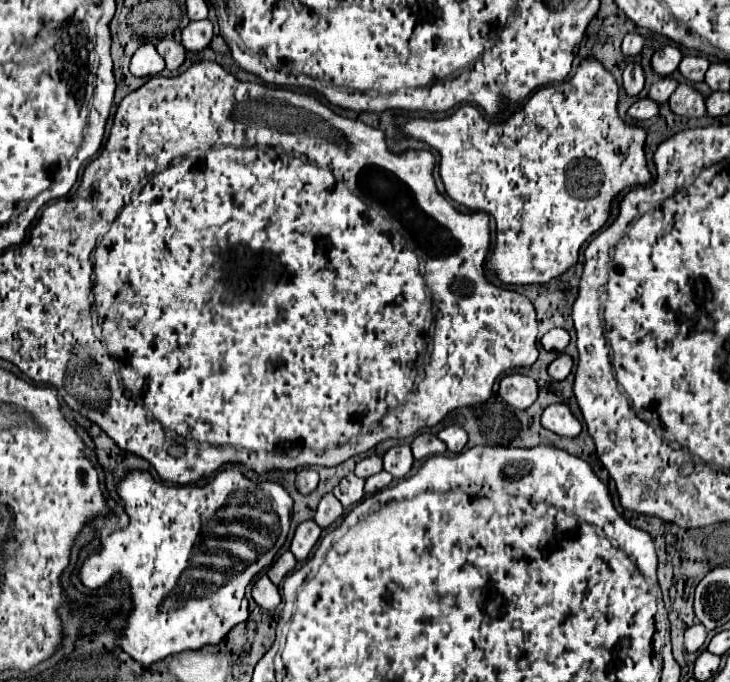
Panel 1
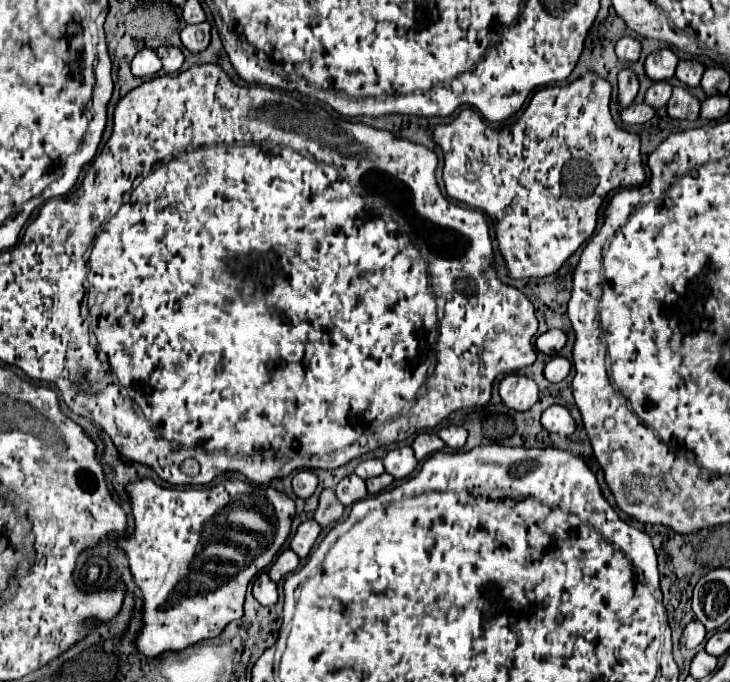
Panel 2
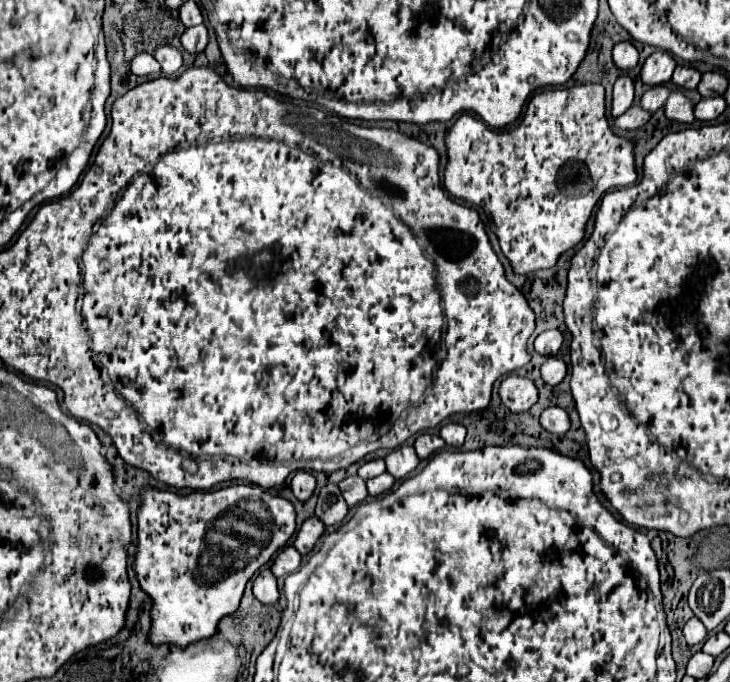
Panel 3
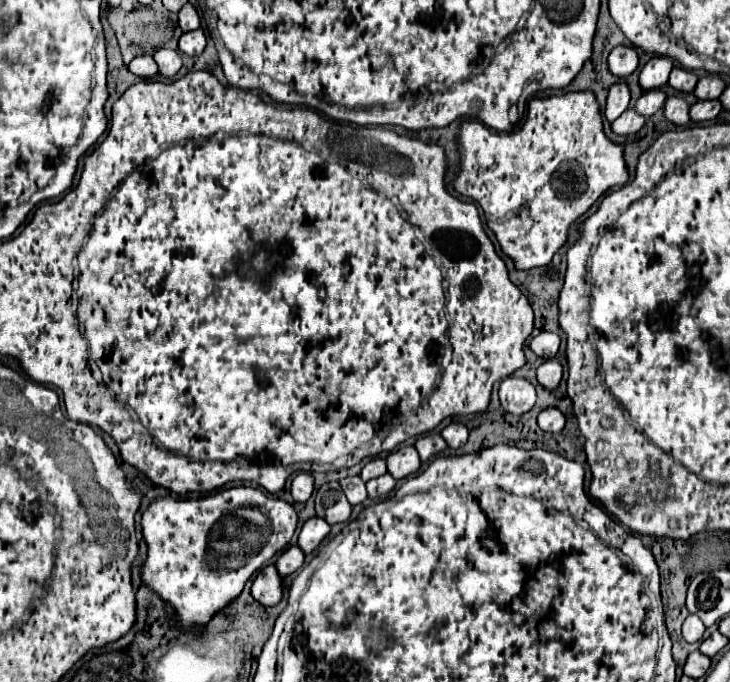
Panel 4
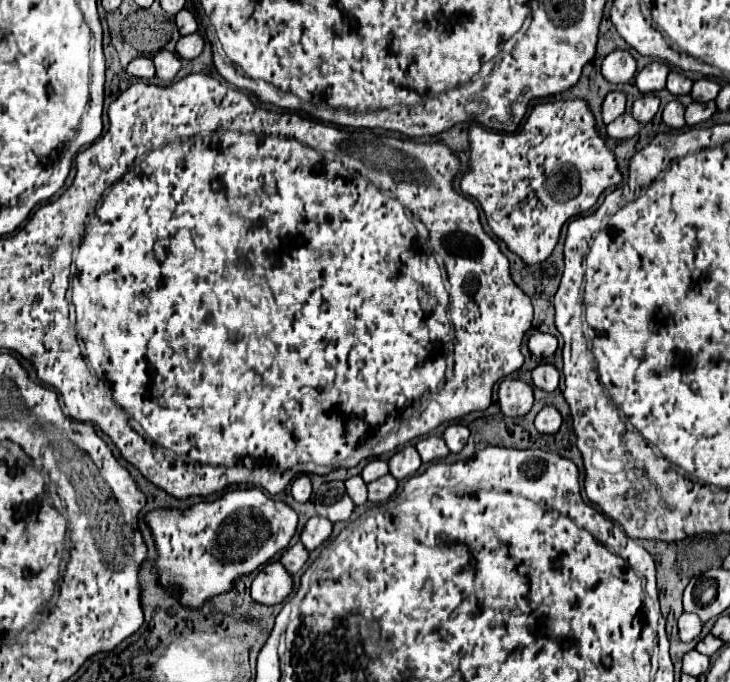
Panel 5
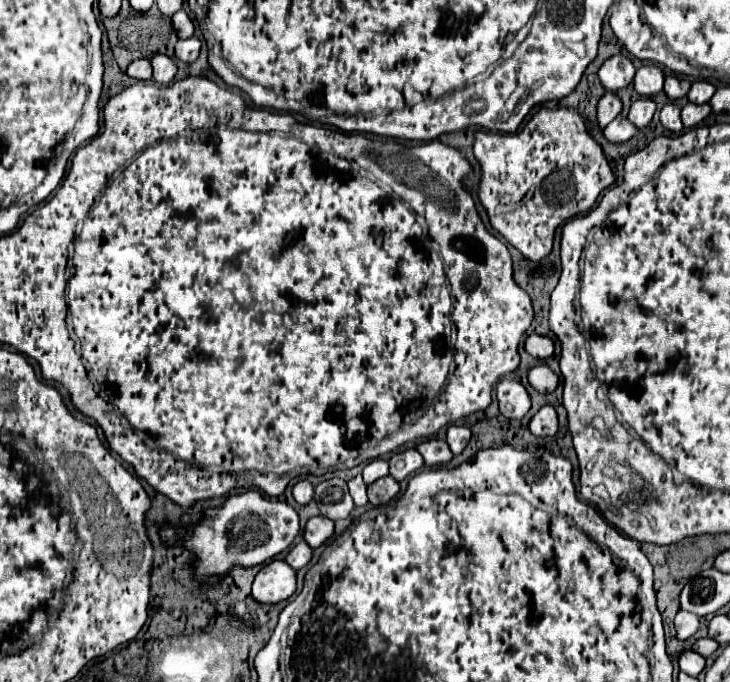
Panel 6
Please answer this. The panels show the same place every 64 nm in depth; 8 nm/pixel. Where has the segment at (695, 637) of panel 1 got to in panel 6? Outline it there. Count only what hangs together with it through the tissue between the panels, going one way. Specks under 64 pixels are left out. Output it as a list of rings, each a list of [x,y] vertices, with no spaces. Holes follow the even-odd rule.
[[[680,610],[676,614],[676,618],[674,618],[674,626],[676,626],[676,636],[680,640],[686,640],[686,638],[690,638],[698,630],[698,616]]]

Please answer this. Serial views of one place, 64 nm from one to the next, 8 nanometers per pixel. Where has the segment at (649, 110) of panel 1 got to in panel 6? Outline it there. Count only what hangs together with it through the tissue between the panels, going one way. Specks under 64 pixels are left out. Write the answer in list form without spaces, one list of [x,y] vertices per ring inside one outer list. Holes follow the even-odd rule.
[[[616,118],[616,120],[612,120],[604,130],[604,136],[606,136],[606,140],[608,142],[612,142],[612,144],[622,144],[622,142],[626,142],[626,140],[630,140],[634,134],[636,134],[636,128],[626,120],[626,118]]]

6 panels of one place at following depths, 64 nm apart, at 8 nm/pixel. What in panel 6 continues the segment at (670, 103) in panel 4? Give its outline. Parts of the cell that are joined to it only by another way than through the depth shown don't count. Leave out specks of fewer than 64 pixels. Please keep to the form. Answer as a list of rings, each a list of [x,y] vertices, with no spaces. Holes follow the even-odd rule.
[[[666,104],[660,110],[660,124],[670,132],[680,132],[684,128],[680,122],[680,108],[674,104]]]

